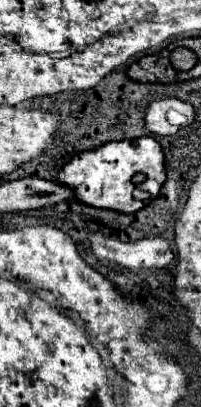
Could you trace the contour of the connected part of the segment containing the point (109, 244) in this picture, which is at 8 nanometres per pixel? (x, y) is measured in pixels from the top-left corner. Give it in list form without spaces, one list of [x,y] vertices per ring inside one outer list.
[[[92,234],[92,250],[102,260],[112,260],[130,270],[158,270],[166,268],[174,258],[170,244],[162,236],[142,238],[136,242],[120,242],[104,234]]]

